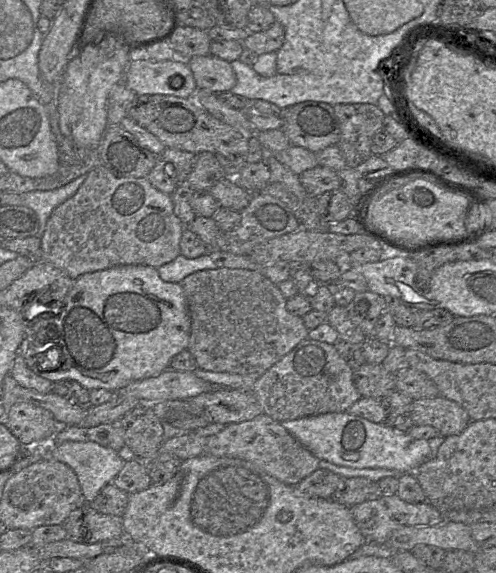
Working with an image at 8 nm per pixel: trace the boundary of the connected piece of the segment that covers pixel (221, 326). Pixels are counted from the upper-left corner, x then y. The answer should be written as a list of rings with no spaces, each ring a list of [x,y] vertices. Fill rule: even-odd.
[[[228,267],[205,269],[186,276],[179,284],[187,301],[191,321],[187,349],[195,357],[198,370],[262,376],[297,344],[308,338],[309,330],[304,325],[303,318],[287,310],[287,299],[278,285],[262,271]]]

